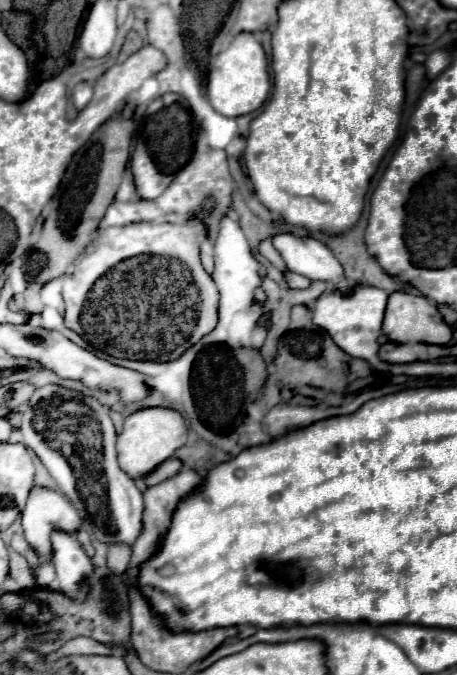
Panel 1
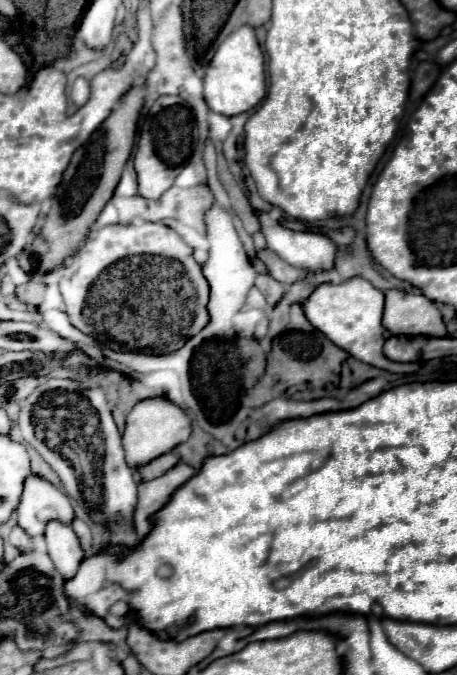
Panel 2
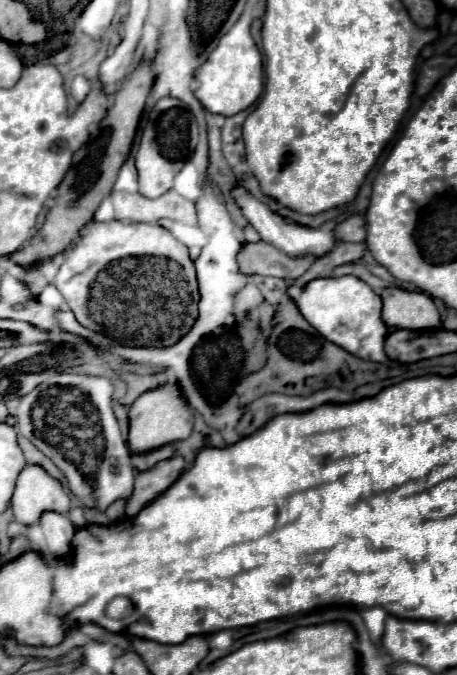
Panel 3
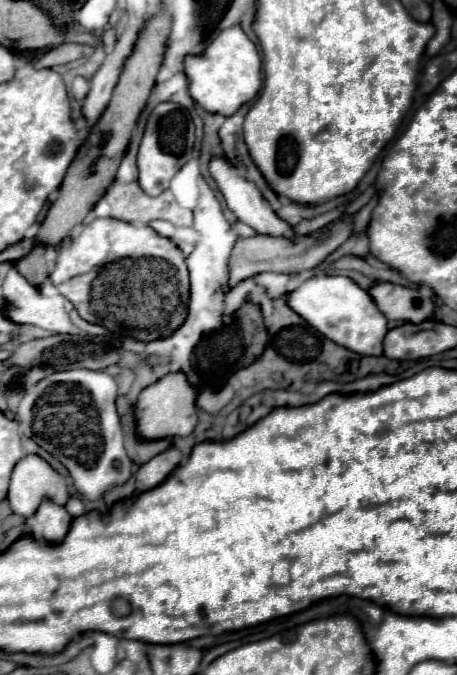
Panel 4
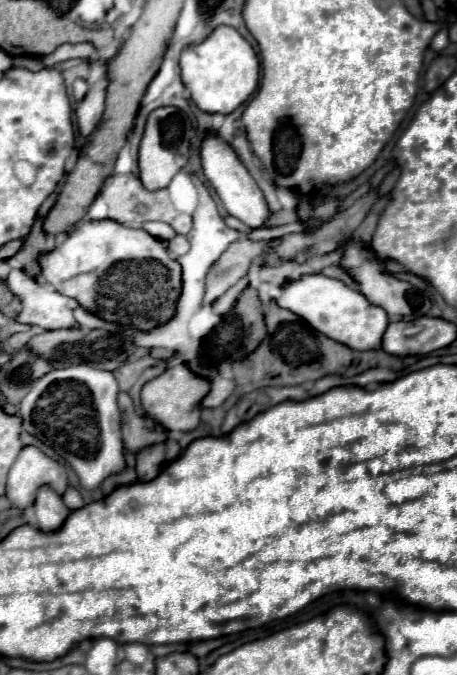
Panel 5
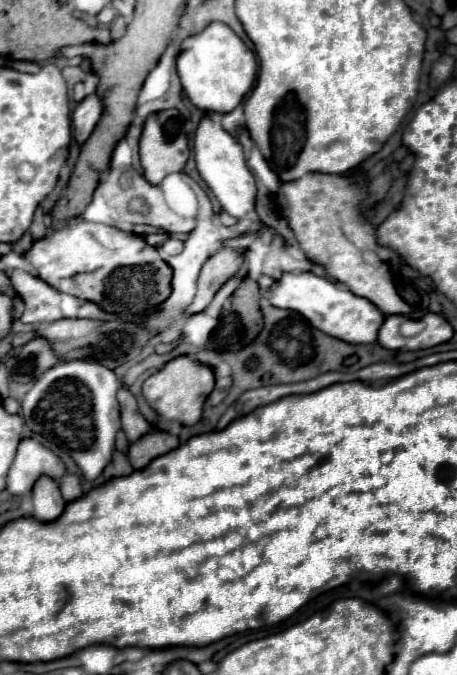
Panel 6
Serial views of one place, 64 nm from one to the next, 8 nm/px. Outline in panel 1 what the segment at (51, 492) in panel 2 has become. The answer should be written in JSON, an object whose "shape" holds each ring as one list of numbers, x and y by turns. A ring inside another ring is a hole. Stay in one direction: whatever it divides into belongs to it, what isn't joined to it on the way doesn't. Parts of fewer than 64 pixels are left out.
{"shape":[[32,488,32,494,26,502,26,508,22,510,22,528,24,528,24,536,28,546,42,558,52,558,52,542,50,542,50,534,52,530,62,530,68,534,76,534,82,528,82,518,78,514,78,510,72,506,72,502,68,502,68,498,64,498,64,494,48,490,48,488]]}

